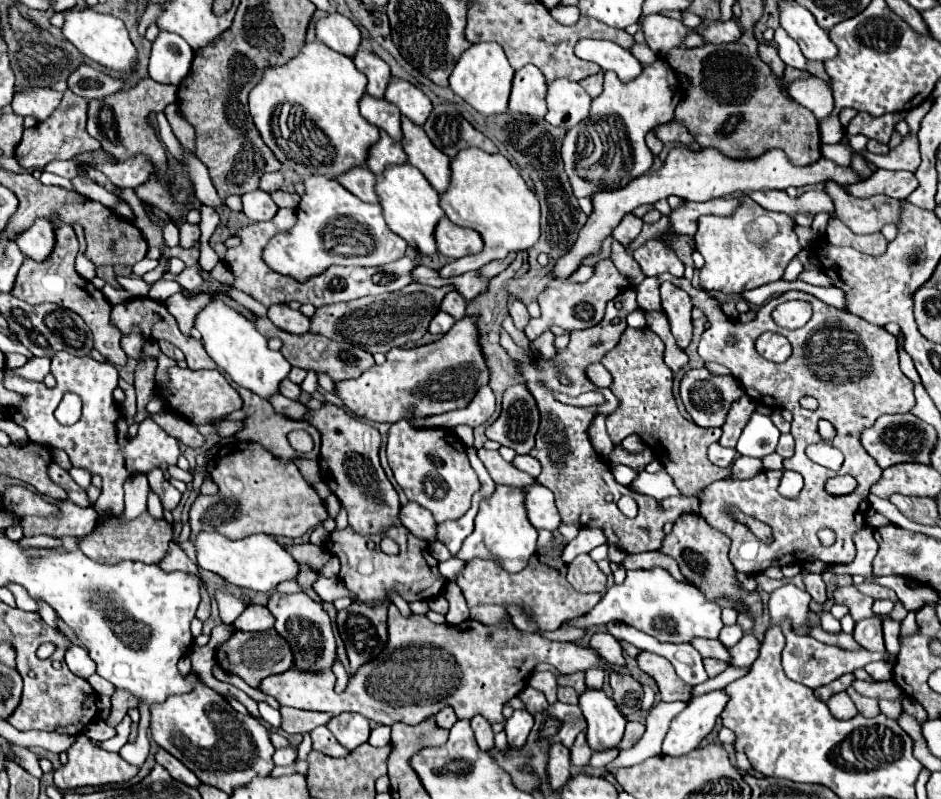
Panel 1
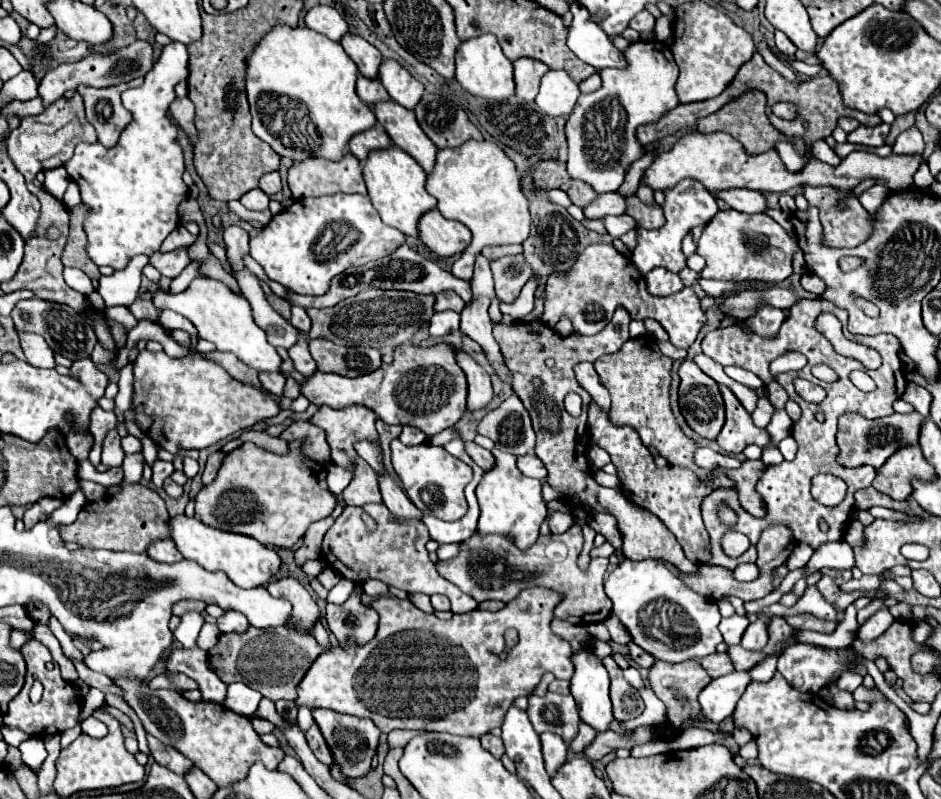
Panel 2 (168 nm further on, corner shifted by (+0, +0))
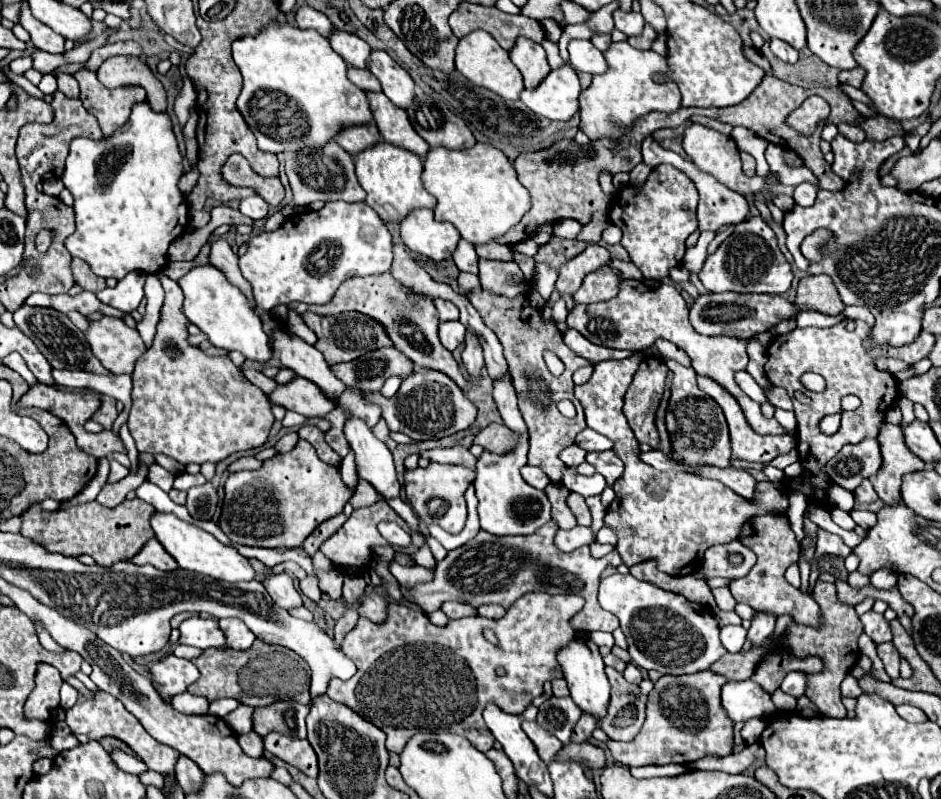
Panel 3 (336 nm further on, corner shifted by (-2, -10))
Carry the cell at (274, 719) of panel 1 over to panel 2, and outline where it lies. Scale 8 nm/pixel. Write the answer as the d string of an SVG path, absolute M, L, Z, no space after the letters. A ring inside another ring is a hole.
M231 683L227 689L227 701L223 701L223 705L239 715L249 717L253 711L257 711L259 701L261 693L257 693L255 689L241 683Z

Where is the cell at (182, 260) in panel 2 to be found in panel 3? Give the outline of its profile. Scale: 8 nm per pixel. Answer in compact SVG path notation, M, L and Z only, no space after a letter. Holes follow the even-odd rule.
M163 271L155 273L165 289L165 303L161 307L161 319L157 325L157 335L153 345L137 359L135 371L133 371L133 407L129 413L129 431L131 437L137 443L137 449L143 453L151 455L167 455L181 465L189 463L219 463L231 453L245 451L245 449L255 449L261 447L269 431L273 427L273 413L271 413L271 403L267 395L257 389L253 383L249 383L243 375L243 371L227 357L207 357L199 347L191 347L187 339L187 319L181 313L181 303L183 303L183 291L177 285L177 281L169 279Z

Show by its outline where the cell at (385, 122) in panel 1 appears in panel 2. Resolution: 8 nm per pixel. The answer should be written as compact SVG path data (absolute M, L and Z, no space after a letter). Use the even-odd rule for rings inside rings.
M361 73L357 75L357 93L367 105L373 105L377 101L389 101L389 95L385 93L381 81L379 79L367 79Z

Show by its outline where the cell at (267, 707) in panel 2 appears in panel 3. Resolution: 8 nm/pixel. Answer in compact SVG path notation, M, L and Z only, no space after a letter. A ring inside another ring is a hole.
M241 705L237 707L237 711L229 713L225 719L233 727L233 731L237 731L237 735L243 735L253 731L253 713L255 713L255 707Z

